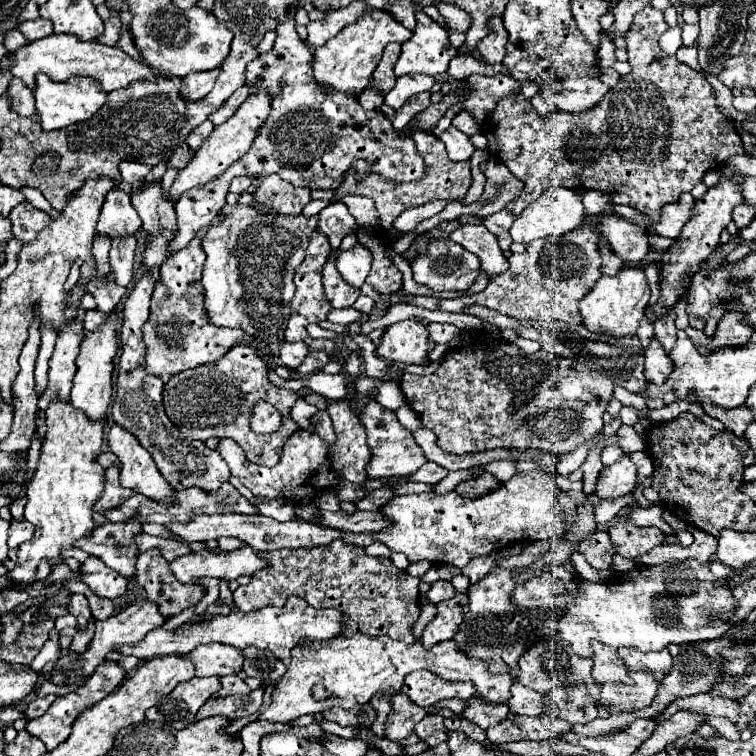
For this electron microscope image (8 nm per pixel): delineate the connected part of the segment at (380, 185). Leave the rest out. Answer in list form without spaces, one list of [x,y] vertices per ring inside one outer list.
[[[415,132],[413,134],[413,140],[417,144],[417,150],[419,154],[425,158],[425,164],[427,164],[427,176],[423,180],[417,180],[417,182],[411,182],[411,184],[393,184],[393,182],[387,182],[383,178],[379,178],[377,174],[367,174],[365,172],[365,162],[355,162],[355,170],[357,172],[349,172],[345,182],[335,190],[335,198],[333,200],[339,200],[341,196],[345,194],[359,194],[359,196],[369,196],[373,198],[375,204],[379,204],[379,210],[381,210],[381,228],[387,230],[387,234],[383,236],[385,240],[389,238],[389,232],[391,232],[391,224],[395,222],[395,218],[407,210],[407,208],[413,208],[413,206],[421,206],[421,204],[427,204],[431,200],[463,200],[473,178],[471,178],[471,162],[465,160],[465,162],[451,162],[445,154],[445,146],[443,142],[433,136],[433,134],[421,134],[421,132]]]

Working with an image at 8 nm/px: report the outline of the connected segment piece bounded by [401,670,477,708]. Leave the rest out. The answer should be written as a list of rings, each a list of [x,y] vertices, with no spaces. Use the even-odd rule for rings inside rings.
[[[417,670],[409,674],[403,682],[401,692],[407,694],[411,702],[423,708],[429,708],[437,700],[445,700],[445,698],[469,700],[477,694],[473,682],[449,682],[431,674],[429,670]]]

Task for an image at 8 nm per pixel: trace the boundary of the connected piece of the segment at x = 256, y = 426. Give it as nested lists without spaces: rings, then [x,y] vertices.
[[[259,402],[257,406],[253,406],[253,416],[249,420],[249,426],[259,434],[275,432],[281,426],[281,412],[277,412],[277,408],[267,402]]]

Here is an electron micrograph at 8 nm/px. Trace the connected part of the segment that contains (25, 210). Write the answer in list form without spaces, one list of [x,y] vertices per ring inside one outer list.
[[[29,202],[19,204],[9,218],[13,222],[13,236],[19,238],[23,244],[31,242],[37,236],[37,232],[41,232],[51,222],[49,214],[33,208]]]

